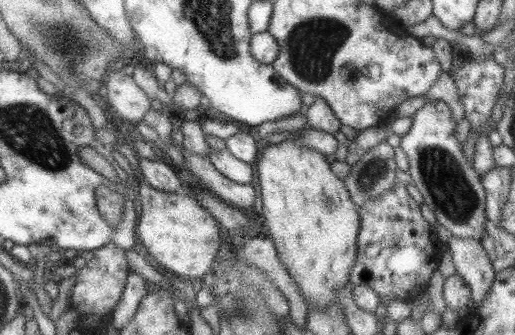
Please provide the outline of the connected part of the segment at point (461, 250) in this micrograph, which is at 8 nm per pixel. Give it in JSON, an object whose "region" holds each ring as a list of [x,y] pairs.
{"region":[[[451,236],[447,242],[451,252],[454,273],[465,282],[469,288],[470,299],[473,307],[478,307],[481,300],[489,292],[494,278],[494,271],[489,263],[486,251],[479,239],[459,239]]]}

